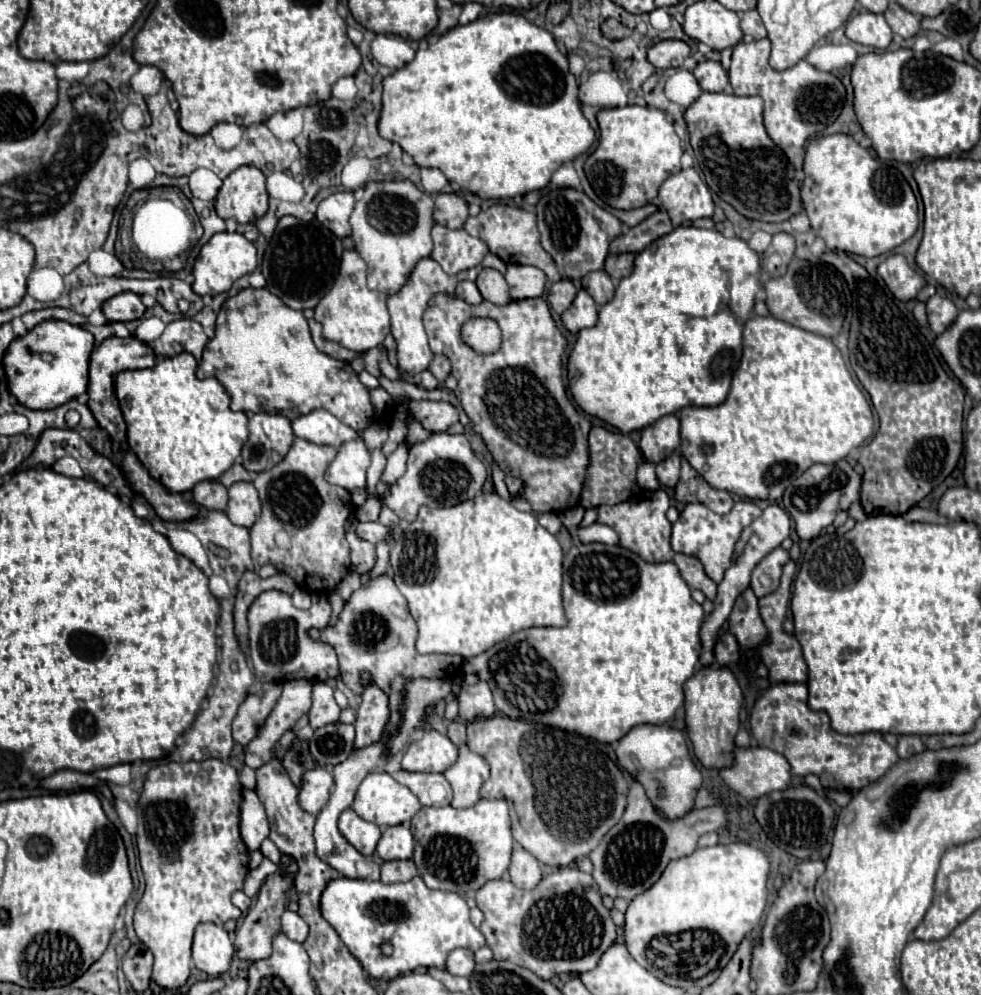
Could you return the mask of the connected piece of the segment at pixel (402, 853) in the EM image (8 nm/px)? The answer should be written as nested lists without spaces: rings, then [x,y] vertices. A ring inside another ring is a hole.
[[[407,824],[389,826],[377,844],[377,854],[383,860],[405,860],[413,856],[413,836]]]

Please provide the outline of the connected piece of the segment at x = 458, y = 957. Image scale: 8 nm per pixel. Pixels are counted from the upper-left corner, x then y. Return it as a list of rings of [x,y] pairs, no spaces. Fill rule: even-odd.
[[[455,948],[453,952],[449,952],[445,968],[449,974],[455,976],[469,976],[475,968],[475,960],[473,960],[473,952],[467,948]]]

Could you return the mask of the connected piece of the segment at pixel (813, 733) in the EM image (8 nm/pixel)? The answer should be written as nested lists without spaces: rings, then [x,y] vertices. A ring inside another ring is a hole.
[[[781,682],[769,688],[751,710],[751,734],[759,746],[783,754],[789,760],[795,776],[815,774],[829,790],[857,792],[881,778],[899,760],[895,748],[889,746],[879,732],[853,736],[835,732],[825,712],[813,712],[807,708],[805,684]]]

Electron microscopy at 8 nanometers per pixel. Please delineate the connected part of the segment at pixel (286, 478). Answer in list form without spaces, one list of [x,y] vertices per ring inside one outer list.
[[[295,438],[285,460],[281,460],[275,468],[257,474],[253,482],[263,504],[261,516],[249,530],[253,562],[257,566],[273,564],[279,572],[291,576],[301,588],[311,588],[309,592],[329,592],[349,572],[349,544],[345,540],[343,524],[351,516],[351,512],[355,512],[355,506],[351,504],[351,496],[347,490],[331,486],[323,478],[335,454],[337,450],[333,446],[317,446],[309,440]]]

